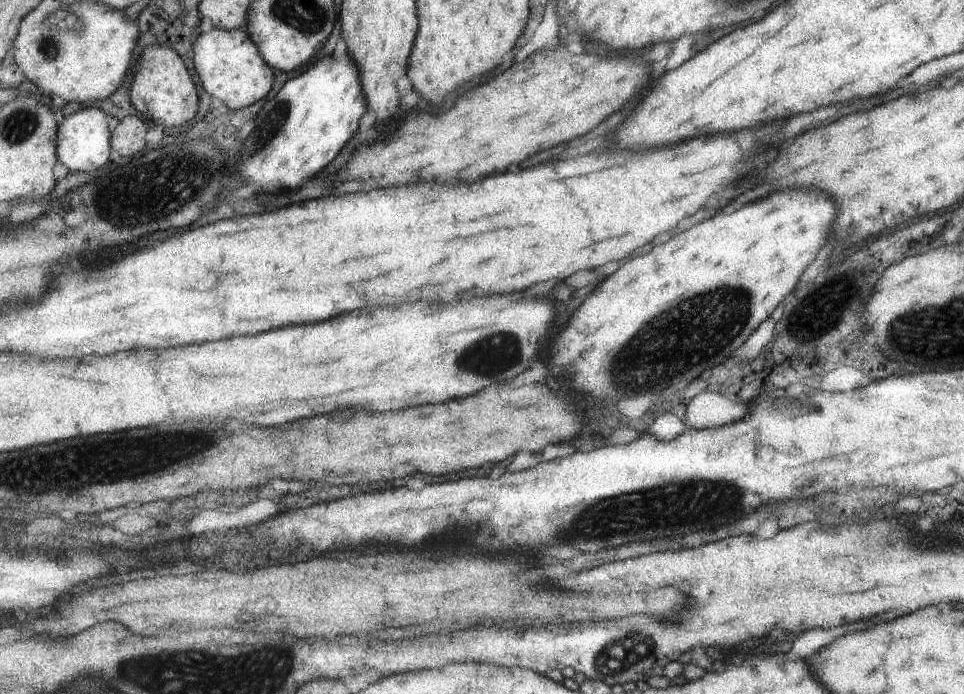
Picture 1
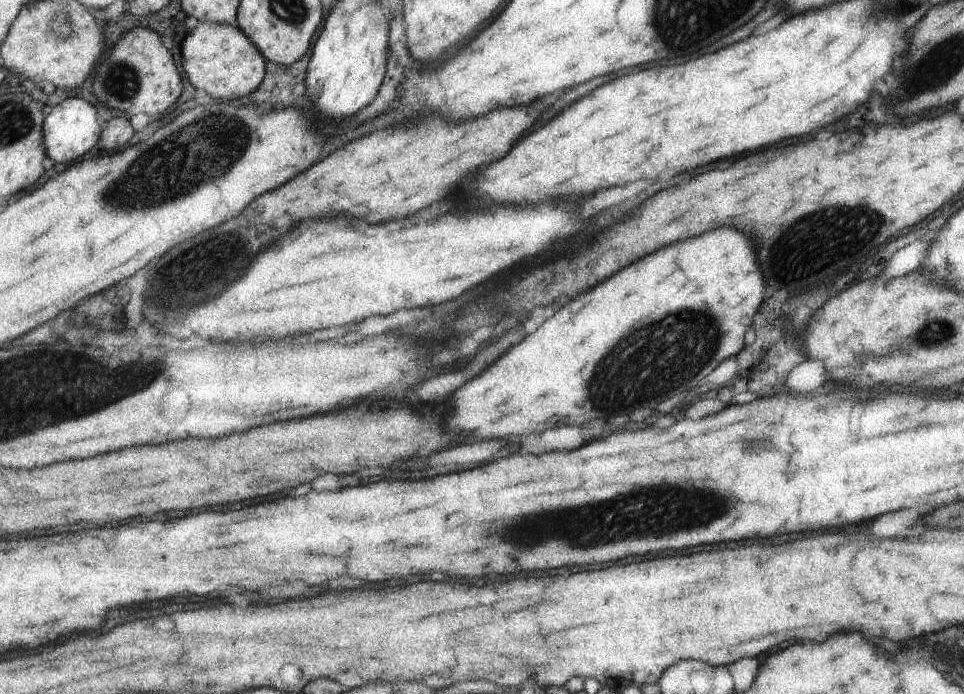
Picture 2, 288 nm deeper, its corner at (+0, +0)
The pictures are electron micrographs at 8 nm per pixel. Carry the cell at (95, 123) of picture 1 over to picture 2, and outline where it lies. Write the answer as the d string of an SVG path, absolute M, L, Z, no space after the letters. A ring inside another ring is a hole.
M67 98L57 108L53 108L53 112L47 116L45 138L47 138L49 160L53 160L55 164L59 162L73 164L73 160L93 150L93 146L101 140L101 132L103 128L99 122L99 108L85 98Z

